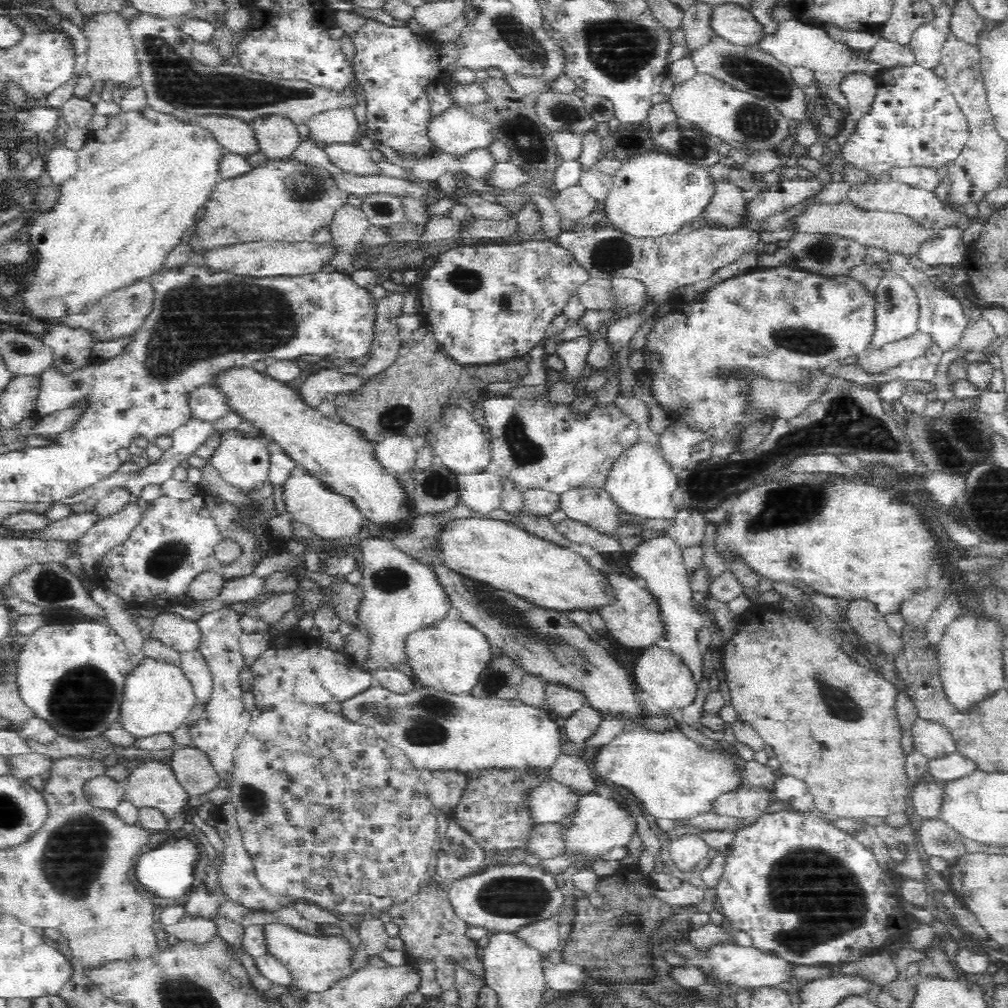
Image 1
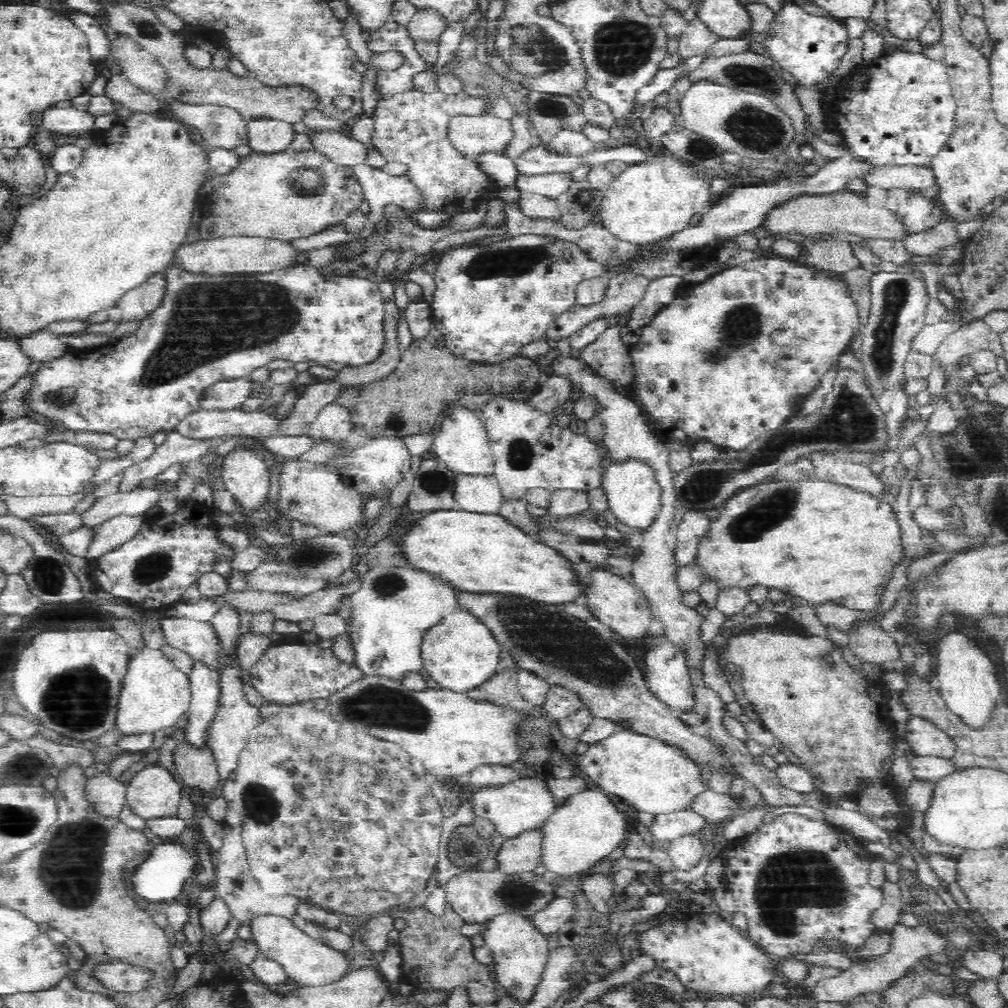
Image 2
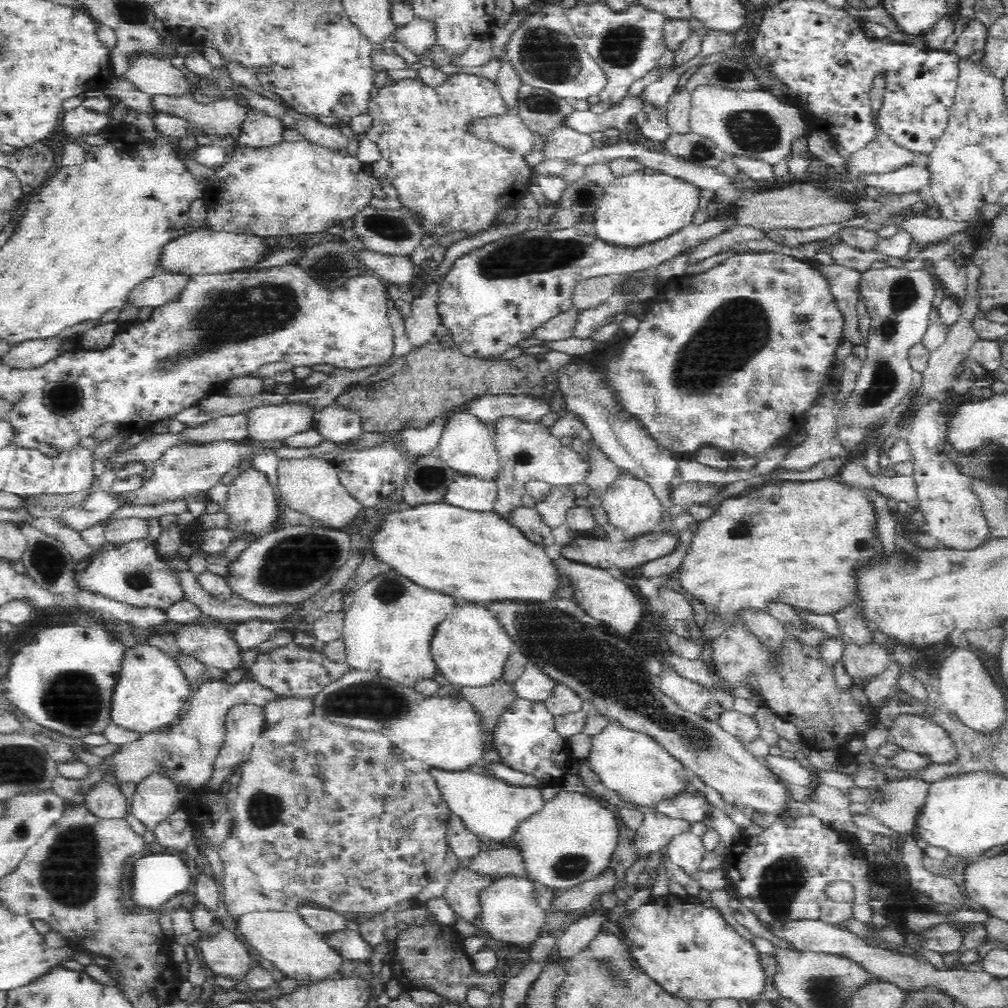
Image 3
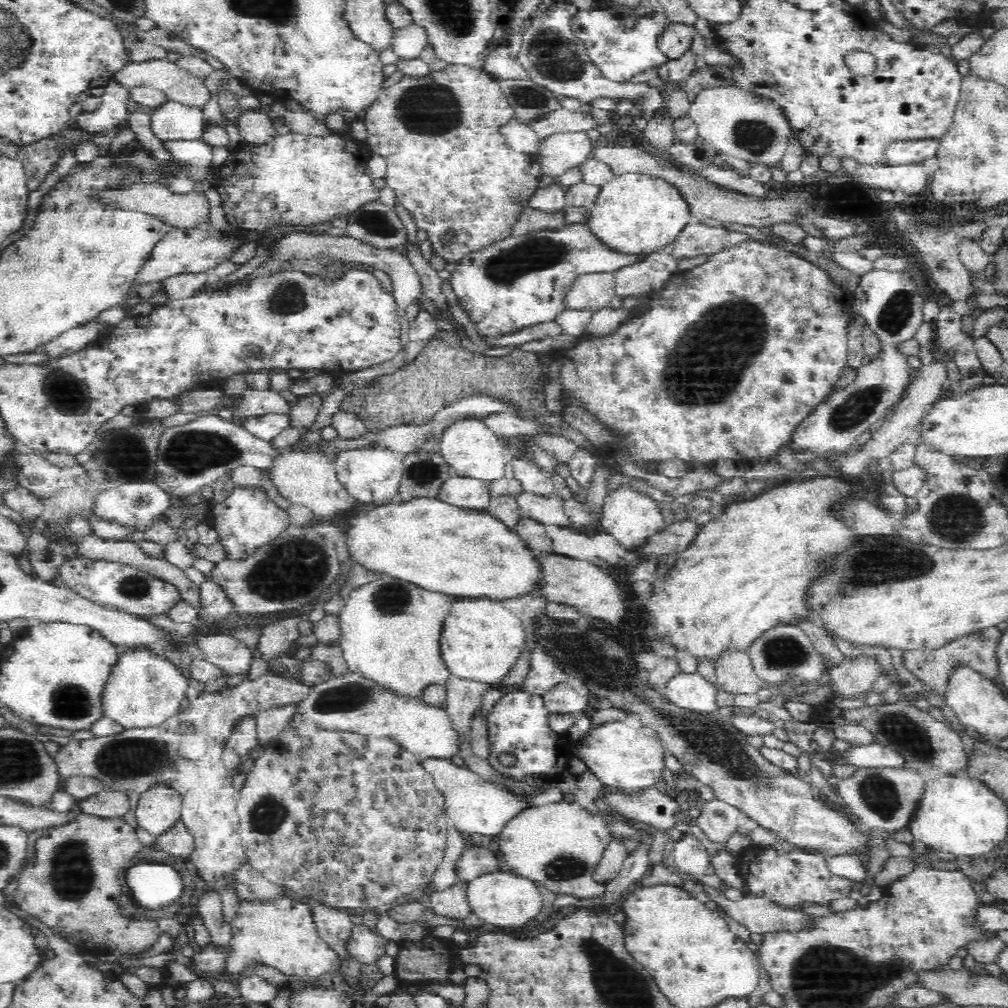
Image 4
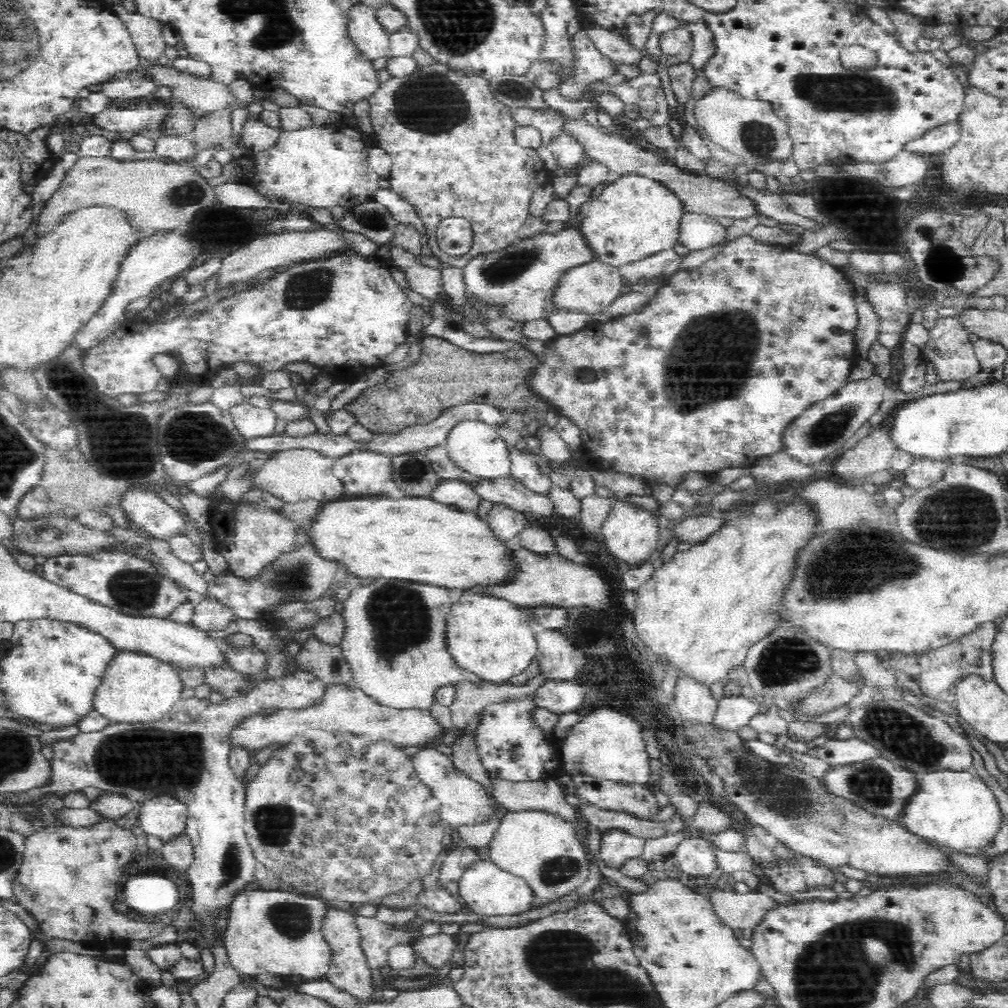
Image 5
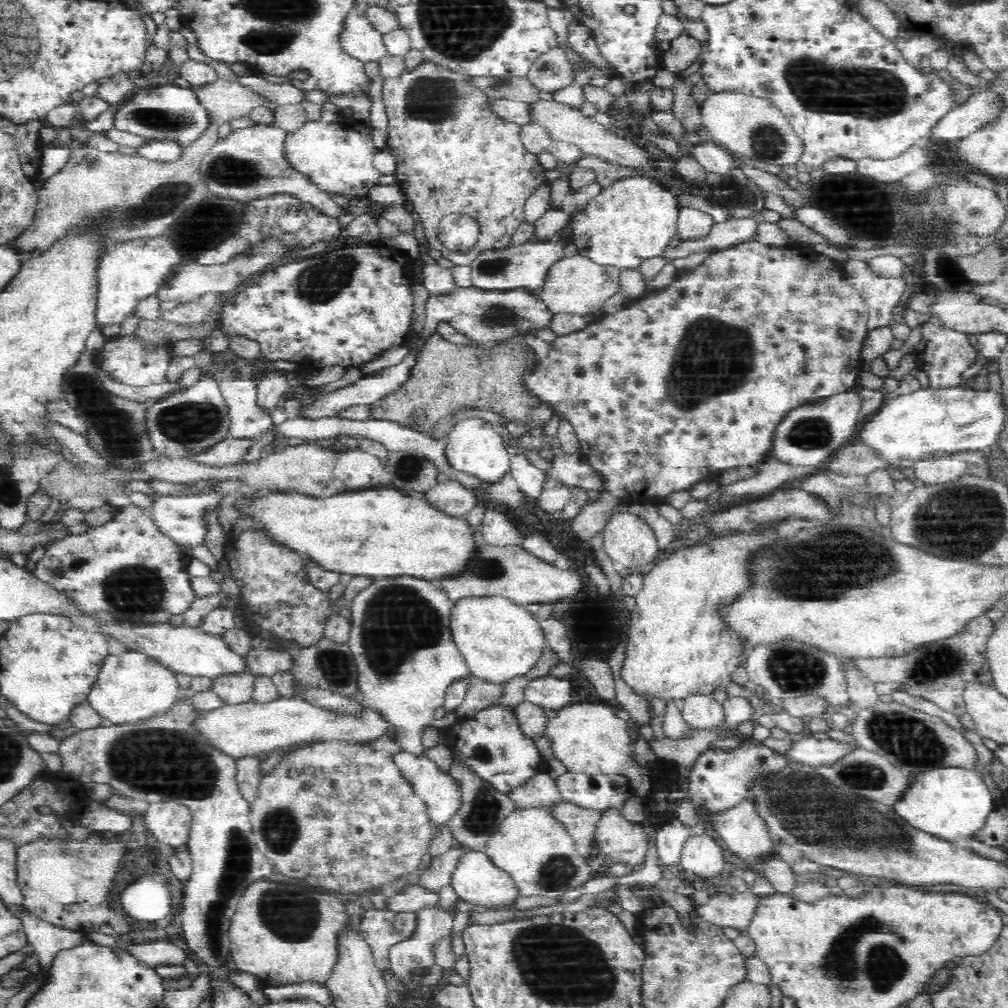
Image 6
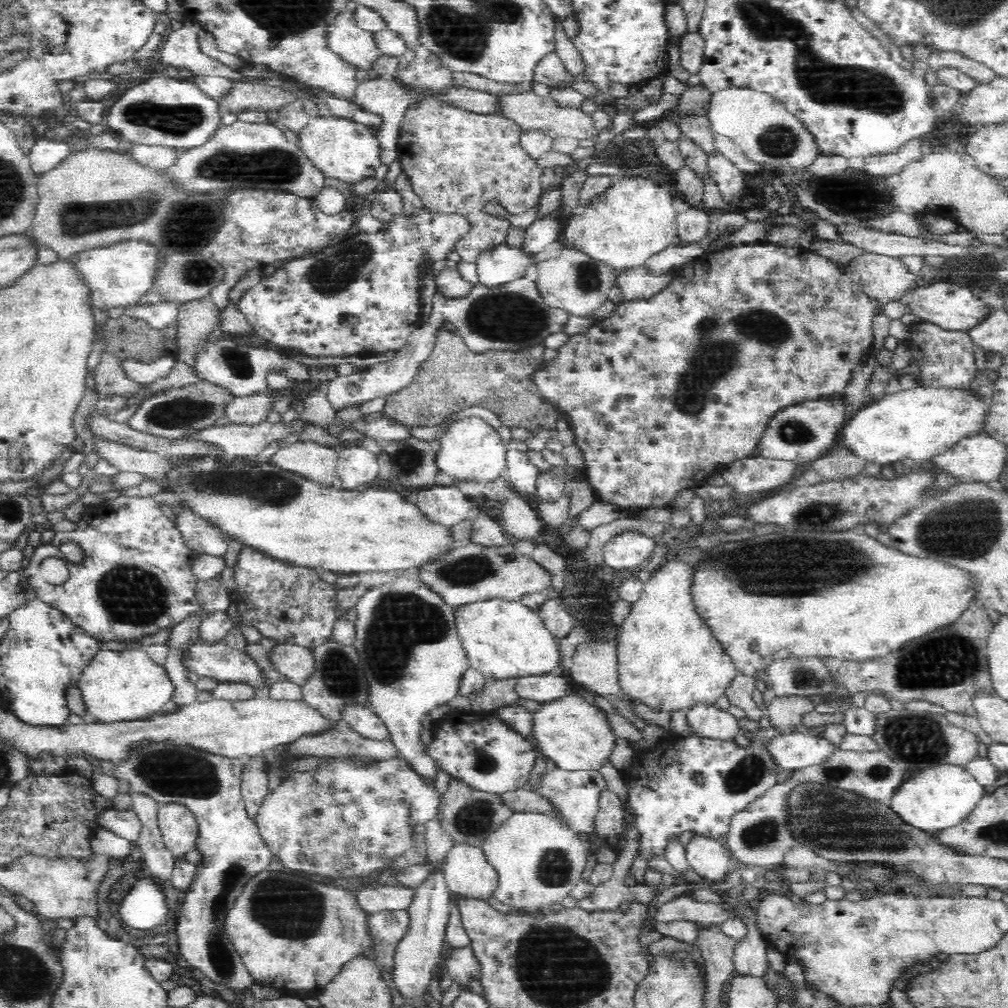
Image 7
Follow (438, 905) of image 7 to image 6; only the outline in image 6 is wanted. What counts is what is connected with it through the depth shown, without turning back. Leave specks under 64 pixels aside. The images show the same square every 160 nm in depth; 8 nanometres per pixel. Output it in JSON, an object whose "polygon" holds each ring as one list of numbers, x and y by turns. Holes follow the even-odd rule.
{"polygon":[[424,908,417,916,417,930,413,936,394,944,388,952,390,970,404,980,413,973,423,973,432,967,432,944,454,930,454,916,440,908]]}

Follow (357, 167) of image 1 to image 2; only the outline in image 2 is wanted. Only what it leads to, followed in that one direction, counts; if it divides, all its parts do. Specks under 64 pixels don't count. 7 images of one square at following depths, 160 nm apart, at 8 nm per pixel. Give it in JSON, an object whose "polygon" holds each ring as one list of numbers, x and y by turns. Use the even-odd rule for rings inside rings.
{"polygon":[[321,132,316,133,311,139,316,150,338,166,353,169,358,165,366,165,369,149,352,136,336,132]]}

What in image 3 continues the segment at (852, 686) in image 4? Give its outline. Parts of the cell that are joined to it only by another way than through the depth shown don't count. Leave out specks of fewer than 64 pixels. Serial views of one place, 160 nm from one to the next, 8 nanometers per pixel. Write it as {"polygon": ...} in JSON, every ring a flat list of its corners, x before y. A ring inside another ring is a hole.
{"polygon":[[846,640,844,645,843,665,851,677,861,677,864,681,884,672,892,659,890,646,874,642,860,645,850,640]]}

